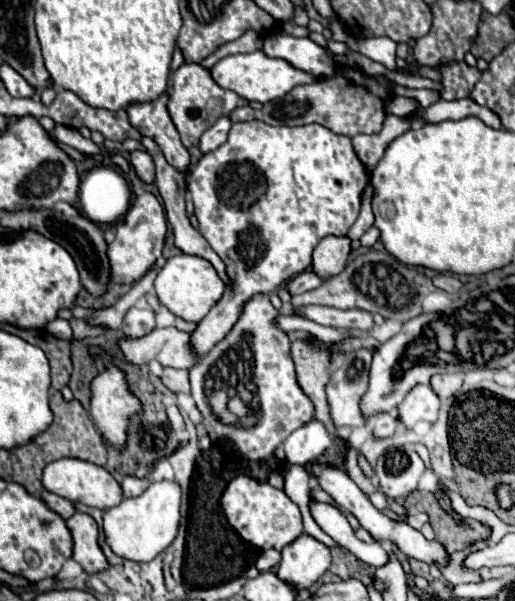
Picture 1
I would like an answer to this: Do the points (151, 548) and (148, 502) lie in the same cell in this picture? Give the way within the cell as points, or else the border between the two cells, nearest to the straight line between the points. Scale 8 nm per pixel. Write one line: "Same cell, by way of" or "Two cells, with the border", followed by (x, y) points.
Same cell, by way of (147, 523)

